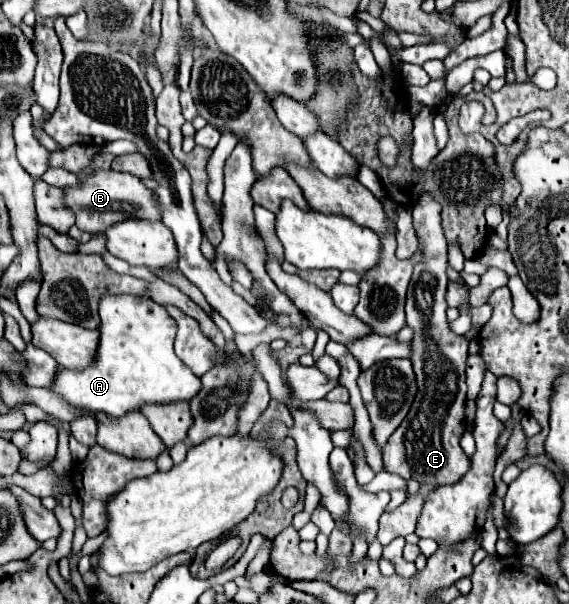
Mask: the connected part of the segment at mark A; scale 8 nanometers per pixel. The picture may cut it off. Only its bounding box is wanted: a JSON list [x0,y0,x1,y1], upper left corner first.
[52,294,200,416]

